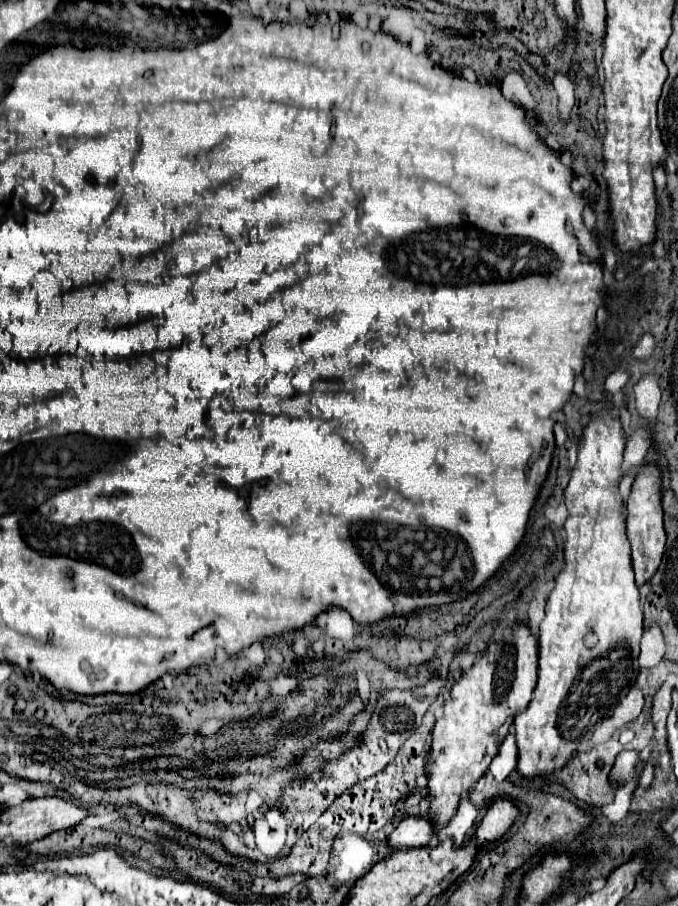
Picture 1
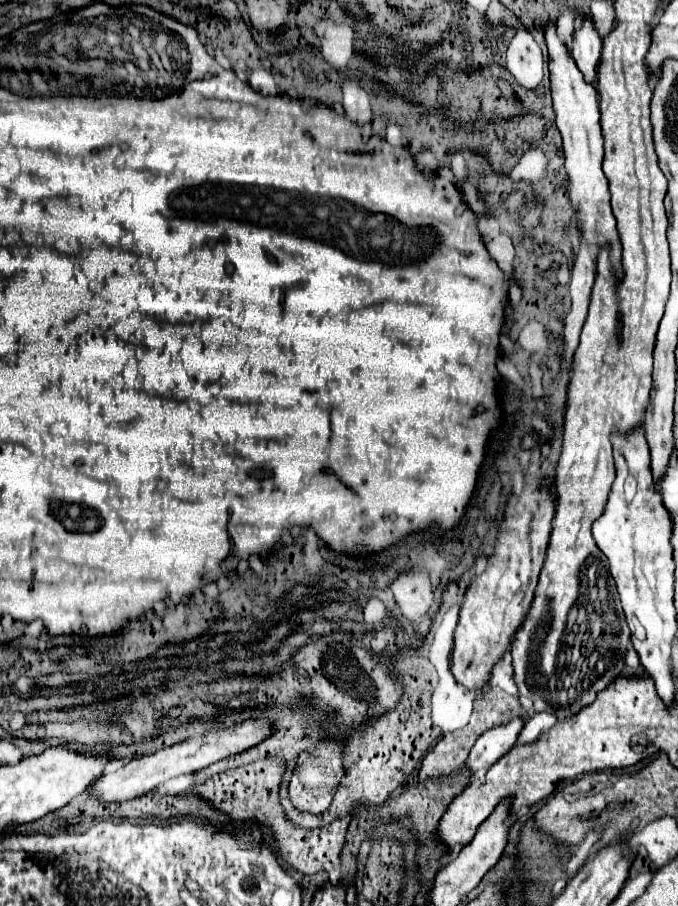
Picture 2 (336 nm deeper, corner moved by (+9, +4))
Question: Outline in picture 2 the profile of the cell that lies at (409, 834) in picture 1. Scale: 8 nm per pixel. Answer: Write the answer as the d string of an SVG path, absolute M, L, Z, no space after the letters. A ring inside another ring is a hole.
M514 719L506 725L500 725L500 727L494 727L490 731L482 733L464 763L466 769L472 775L486 771L492 763L496 763L500 757L504 757L514 747L522 727L524 727L524 721Z

